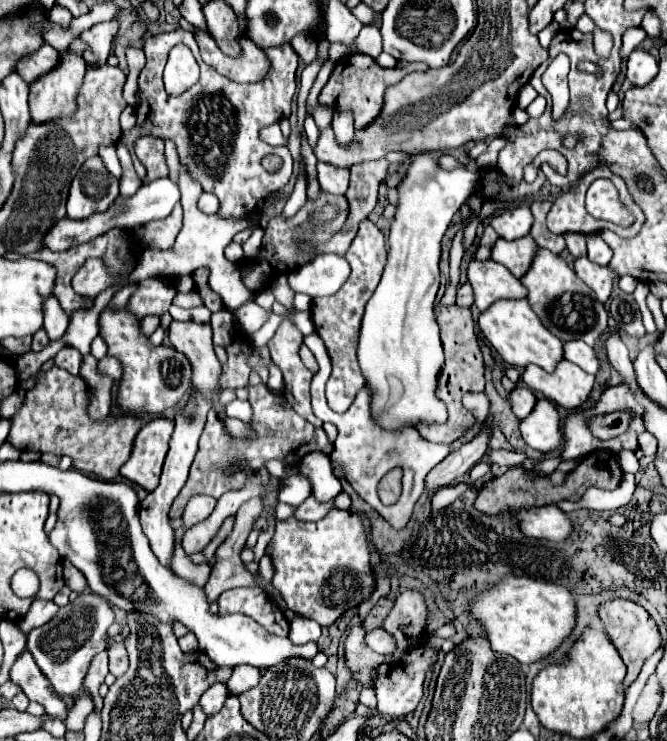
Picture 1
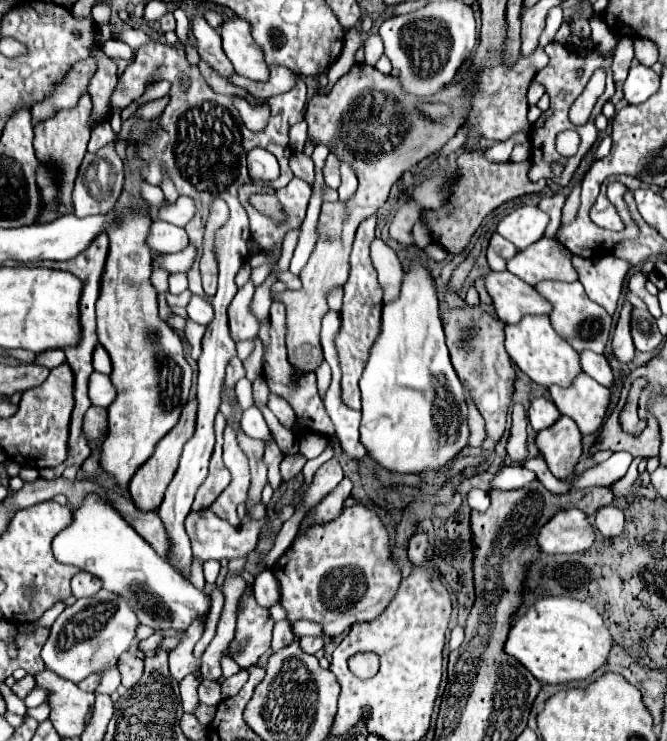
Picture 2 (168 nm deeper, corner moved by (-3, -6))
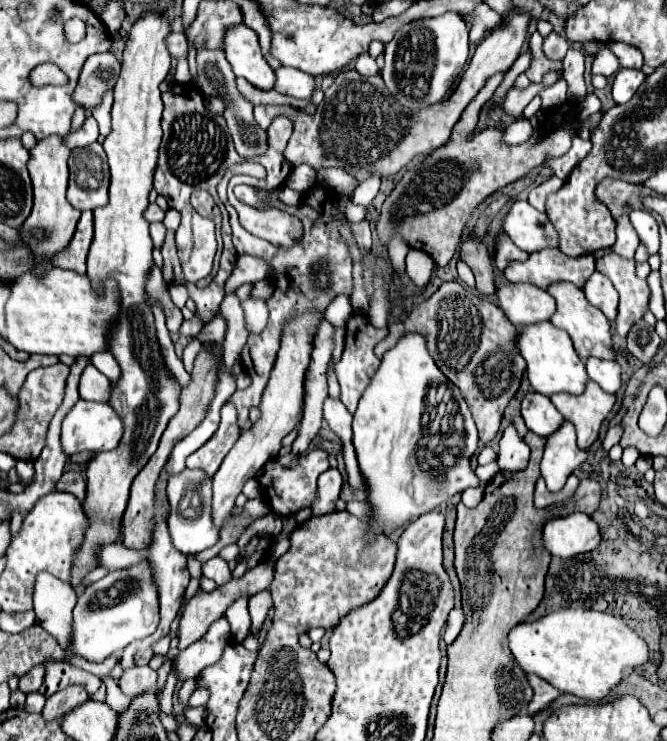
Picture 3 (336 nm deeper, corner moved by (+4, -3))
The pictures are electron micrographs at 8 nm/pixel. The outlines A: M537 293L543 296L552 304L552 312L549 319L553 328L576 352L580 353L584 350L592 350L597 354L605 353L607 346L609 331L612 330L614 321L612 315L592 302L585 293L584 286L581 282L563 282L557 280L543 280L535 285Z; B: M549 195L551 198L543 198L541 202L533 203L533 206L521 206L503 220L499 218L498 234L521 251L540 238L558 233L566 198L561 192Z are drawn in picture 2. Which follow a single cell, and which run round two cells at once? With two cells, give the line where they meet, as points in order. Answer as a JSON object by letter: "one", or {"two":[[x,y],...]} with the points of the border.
{"A":"one","B":{"two":[[536,202],[537,206],[549,219],[544,236]]}}

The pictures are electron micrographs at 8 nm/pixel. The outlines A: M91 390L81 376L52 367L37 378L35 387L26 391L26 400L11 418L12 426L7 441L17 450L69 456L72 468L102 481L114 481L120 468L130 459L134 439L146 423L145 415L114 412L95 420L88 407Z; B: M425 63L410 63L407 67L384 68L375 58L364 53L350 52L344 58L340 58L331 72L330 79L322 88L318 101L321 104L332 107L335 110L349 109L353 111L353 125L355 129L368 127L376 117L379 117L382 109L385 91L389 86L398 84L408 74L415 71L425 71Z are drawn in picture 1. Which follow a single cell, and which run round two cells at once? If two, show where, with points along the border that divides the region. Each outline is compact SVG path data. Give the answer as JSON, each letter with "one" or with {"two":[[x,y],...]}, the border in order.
{"A":"one","B":"one"}

